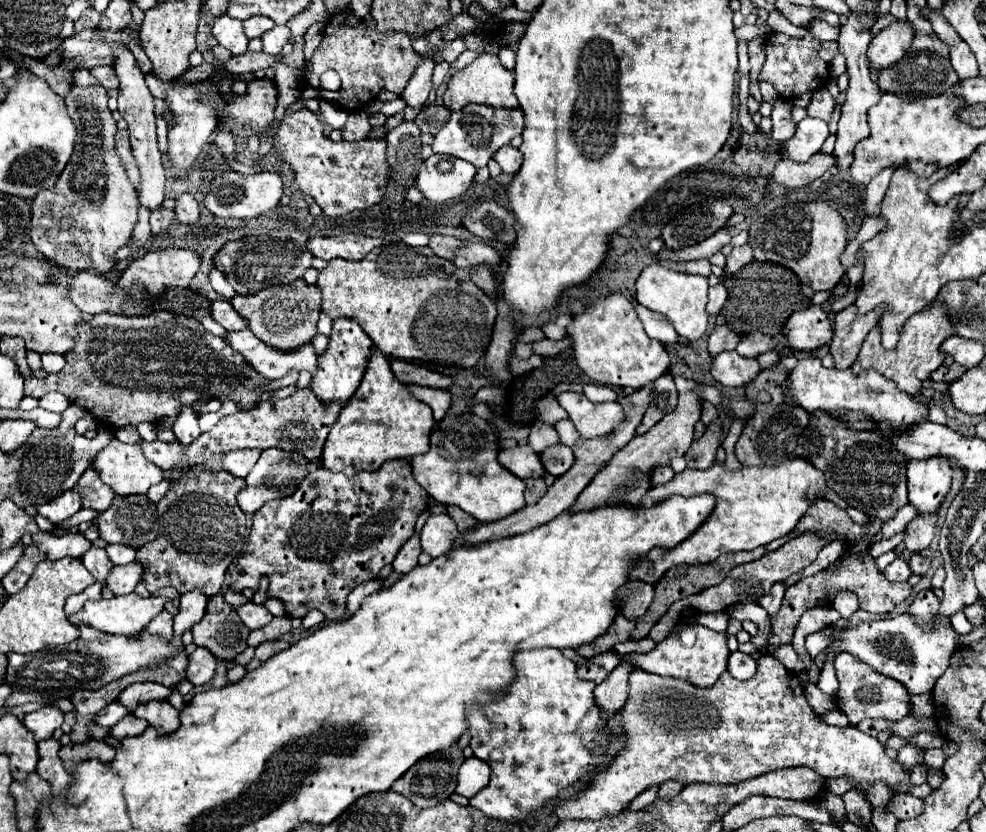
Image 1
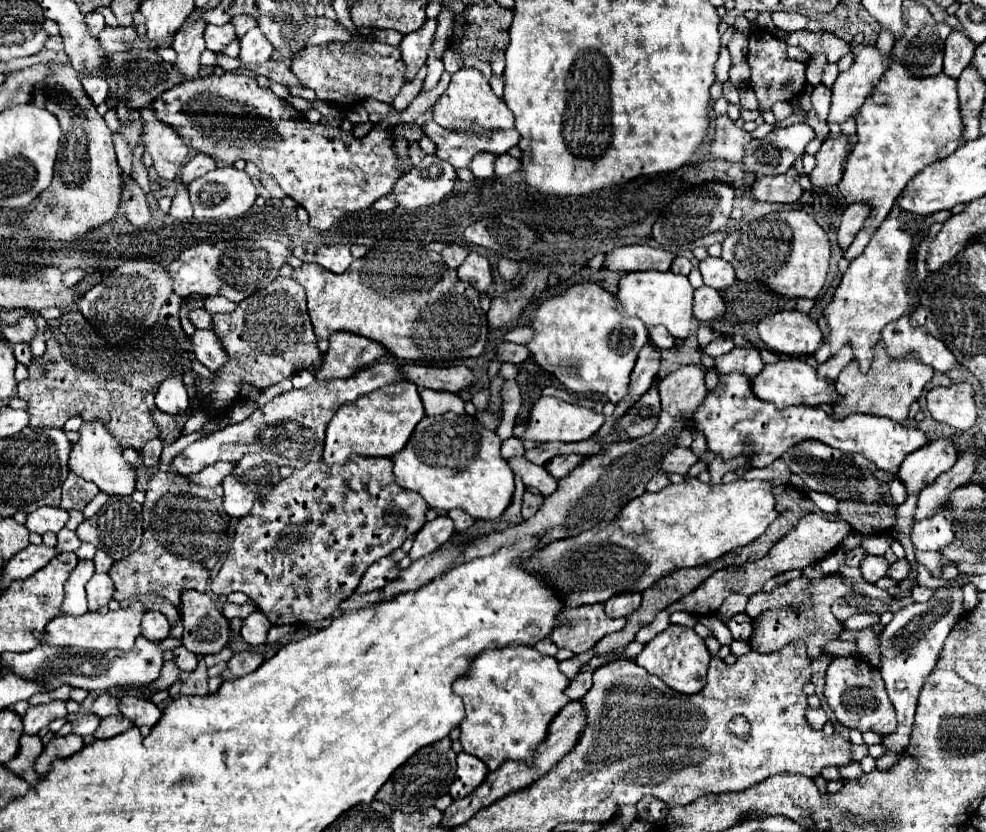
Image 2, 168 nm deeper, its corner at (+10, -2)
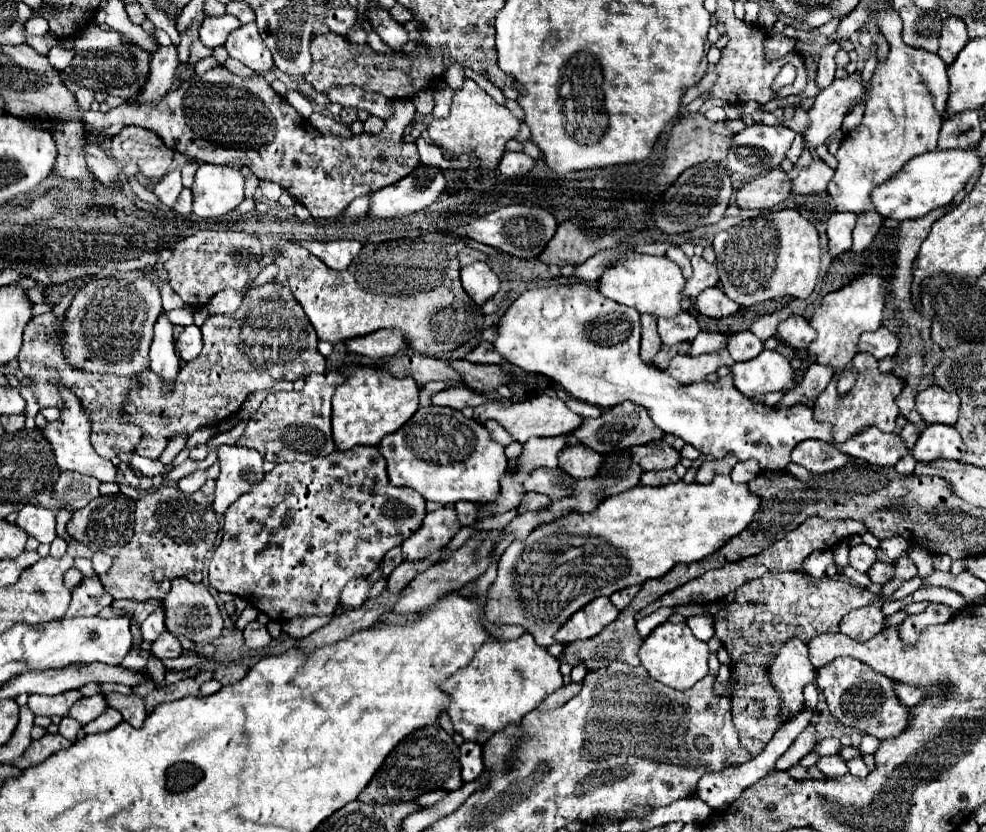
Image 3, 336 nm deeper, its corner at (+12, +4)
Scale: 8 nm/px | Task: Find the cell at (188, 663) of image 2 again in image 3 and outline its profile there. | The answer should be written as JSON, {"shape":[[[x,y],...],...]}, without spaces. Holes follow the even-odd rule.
{"shape":[[[167,630],[151,644],[151,654],[157,658],[179,658],[183,654],[181,642]]]}

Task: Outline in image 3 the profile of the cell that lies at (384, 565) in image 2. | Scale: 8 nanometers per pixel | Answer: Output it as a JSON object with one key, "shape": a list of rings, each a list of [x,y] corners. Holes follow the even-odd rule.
{"shape":[[[365,576],[353,578],[353,580],[343,588],[343,592],[339,594],[339,606],[343,608],[343,612],[361,608],[361,604],[367,600],[369,590],[371,590],[371,584],[369,584],[369,580],[367,580]]]}

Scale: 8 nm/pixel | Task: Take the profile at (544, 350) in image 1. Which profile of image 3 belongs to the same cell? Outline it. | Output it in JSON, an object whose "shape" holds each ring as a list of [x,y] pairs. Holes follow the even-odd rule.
{"shape":[[[481,342],[477,348],[473,348],[469,354],[465,354],[465,358],[469,362],[477,362],[477,364],[501,364],[501,360],[503,360],[489,342]]]}

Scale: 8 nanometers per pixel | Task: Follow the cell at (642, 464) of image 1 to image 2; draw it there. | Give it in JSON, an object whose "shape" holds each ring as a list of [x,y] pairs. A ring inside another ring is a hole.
{"shape":[[[681,366],[679,370],[671,372],[665,380],[659,382],[663,410],[661,410],[659,422],[651,434],[641,436],[637,440],[615,440],[609,444],[609,448],[605,452],[587,456],[569,476],[559,480],[559,488],[551,496],[545,498],[543,506],[539,508],[539,512],[533,518],[525,520],[519,526],[513,526],[503,532],[495,532],[495,534],[475,540],[469,548],[465,548],[465,552],[457,558],[455,564],[469,562],[477,556],[493,554],[497,548],[519,542],[525,536],[535,536],[541,530],[547,530],[547,534],[539,542],[541,546],[545,546],[555,540],[577,536],[585,530],[591,530],[595,524],[615,520],[617,514],[623,510],[623,506],[627,502],[631,502],[633,498],[641,496],[645,492],[645,484],[655,474],[661,472],[663,454],[675,448],[677,436],[683,430],[685,422],[691,418],[695,408],[699,404],[703,404],[703,400],[707,396],[703,376],[705,376],[705,372],[697,366]]]}

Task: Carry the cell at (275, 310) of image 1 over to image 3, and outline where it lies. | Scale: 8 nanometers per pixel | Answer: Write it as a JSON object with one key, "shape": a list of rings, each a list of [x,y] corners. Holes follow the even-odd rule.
{"shape":[[[267,282],[259,288],[251,288],[235,314],[209,316],[201,326],[201,332],[203,350],[195,360],[183,364],[179,376],[175,378],[175,388],[171,388],[171,392],[163,392],[163,380],[159,380],[159,376],[155,376],[155,372],[151,372],[149,368],[133,376],[133,386],[125,396],[121,420],[135,424],[143,430],[141,442],[135,448],[139,456],[151,460],[159,458],[173,436],[191,436],[203,426],[215,426],[219,420],[225,420],[235,414],[245,402],[245,398],[255,390],[269,390],[279,380],[295,382],[299,378],[307,378],[313,372],[325,372],[325,358],[317,350],[315,328],[307,320],[303,308],[299,308],[299,302],[293,298],[291,290],[287,290],[287,286],[279,286],[277,282]]]}

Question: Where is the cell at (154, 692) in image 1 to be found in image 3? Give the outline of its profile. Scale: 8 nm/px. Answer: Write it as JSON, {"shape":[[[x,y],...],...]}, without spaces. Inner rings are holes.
{"shape":[[[97,694],[97,696],[91,696],[91,698],[81,698],[79,702],[75,702],[71,706],[71,712],[67,716],[71,716],[73,720],[79,720],[81,726],[85,726],[87,722],[95,720],[99,714],[103,714],[107,708],[107,702],[105,702],[105,696]]]}

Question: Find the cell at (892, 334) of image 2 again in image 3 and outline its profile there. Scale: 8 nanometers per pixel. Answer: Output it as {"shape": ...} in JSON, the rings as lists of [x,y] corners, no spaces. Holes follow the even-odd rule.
{"shape":[[[877,328],[873,332],[863,332],[859,336],[857,352],[867,352],[877,360],[883,360],[887,356],[893,356],[897,350],[899,338],[891,334],[887,328]]]}

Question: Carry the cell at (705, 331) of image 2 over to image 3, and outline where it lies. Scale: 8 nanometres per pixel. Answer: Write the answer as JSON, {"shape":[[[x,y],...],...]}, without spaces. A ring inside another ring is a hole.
{"shape":[[[681,312],[677,320],[659,320],[659,336],[667,346],[679,344],[683,340],[691,342],[699,334],[699,324],[689,312]]]}

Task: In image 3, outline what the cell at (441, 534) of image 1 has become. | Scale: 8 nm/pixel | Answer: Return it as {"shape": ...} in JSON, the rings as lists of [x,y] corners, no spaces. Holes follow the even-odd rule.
{"shape":[[[443,506],[435,512],[427,512],[423,526],[401,544],[403,560],[419,562],[429,558],[433,552],[445,548],[459,532],[459,528],[461,524],[453,506]]]}

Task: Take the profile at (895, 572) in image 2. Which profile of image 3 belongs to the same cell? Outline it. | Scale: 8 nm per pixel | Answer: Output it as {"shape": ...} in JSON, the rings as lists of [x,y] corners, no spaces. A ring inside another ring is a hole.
{"shape":[[[875,562],[869,570],[867,576],[871,578],[871,582],[875,584],[885,584],[891,580],[893,576],[893,564],[885,564],[885,562]]]}

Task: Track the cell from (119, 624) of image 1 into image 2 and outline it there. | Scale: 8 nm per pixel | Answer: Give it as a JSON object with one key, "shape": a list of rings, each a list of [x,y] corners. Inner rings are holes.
{"shape":[[[133,602],[129,608],[109,610],[107,614],[99,614],[99,612],[87,612],[81,616],[61,614],[47,624],[43,634],[35,632],[35,636],[43,640],[43,644],[49,644],[49,646],[83,646],[83,648],[99,650],[99,652],[119,648],[127,652],[133,648],[135,638],[141,634],[143,614],[145,614],[145,606],[141,606],[141,602]]]}

